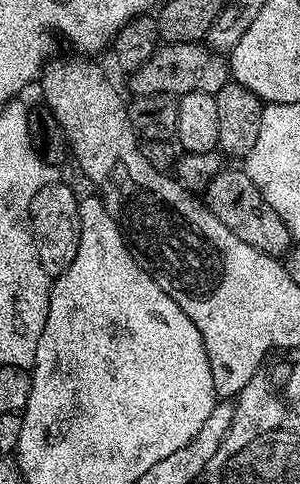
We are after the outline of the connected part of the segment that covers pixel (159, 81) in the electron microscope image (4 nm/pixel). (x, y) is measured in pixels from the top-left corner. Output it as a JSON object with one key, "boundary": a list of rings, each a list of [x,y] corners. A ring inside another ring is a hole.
{"boundary":[[[189,43],[160,44],[159,50],[143,66],[130,74],[132,94],[144,97],[154,93],[182,95],[193,91],[216,93],[229,80],[229,61],[222,52],[212,51],[206,44]]]}

